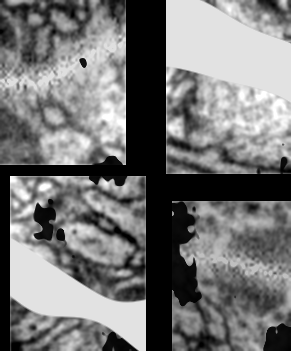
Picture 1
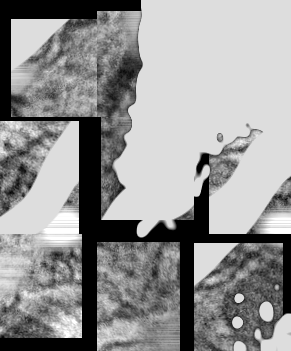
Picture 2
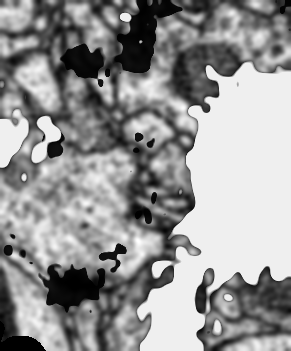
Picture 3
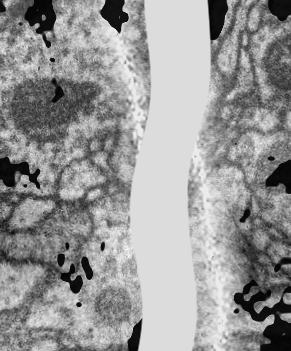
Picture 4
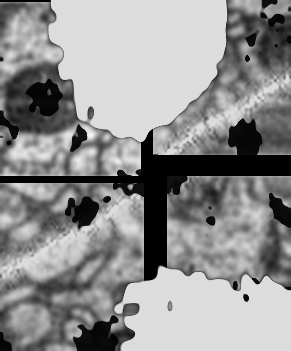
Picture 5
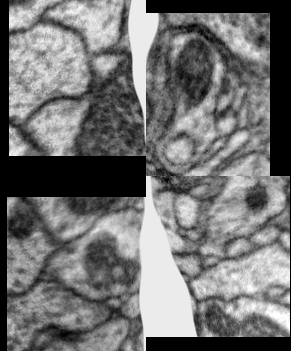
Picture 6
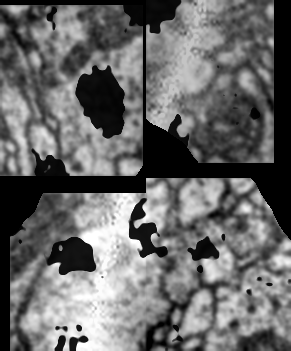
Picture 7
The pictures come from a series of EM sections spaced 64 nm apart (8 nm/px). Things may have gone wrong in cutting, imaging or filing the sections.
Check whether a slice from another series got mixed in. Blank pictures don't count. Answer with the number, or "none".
6

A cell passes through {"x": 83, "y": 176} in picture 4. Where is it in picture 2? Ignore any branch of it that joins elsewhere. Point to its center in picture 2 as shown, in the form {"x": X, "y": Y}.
{"x": 172, "y": 254}

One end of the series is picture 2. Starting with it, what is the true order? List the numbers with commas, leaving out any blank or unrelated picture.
2, 1, 5, 3, 4, 7

